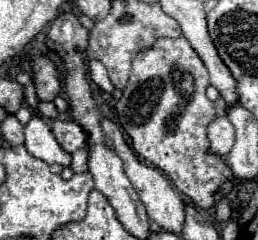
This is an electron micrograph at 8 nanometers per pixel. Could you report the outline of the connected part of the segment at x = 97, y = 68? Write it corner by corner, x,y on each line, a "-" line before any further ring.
87,60
87,66
89,66
89,78
91,78
91,82
95,82
105,92
113,92
113,86
109,82
105,66
99,60

